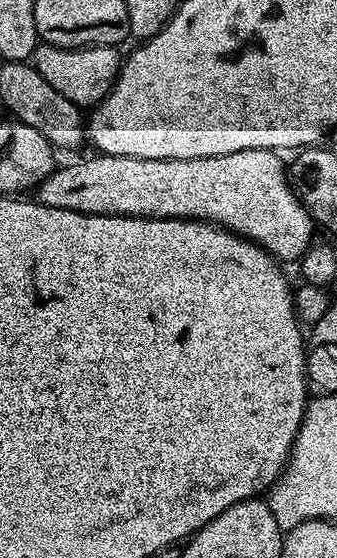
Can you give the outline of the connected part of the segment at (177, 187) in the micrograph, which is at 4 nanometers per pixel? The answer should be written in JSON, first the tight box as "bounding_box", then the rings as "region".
{"bounding_box":[34,149,316,262],"region":[[[249,149],[248,151],[236,151],[232,155],[216,155],[215,157],[201,157],[200,159],[136,159],[126,156],[108,156],[106,154],[93,155],[94,157],[84,161],[72,163],[66,167],[59,166],[50,173],[48,179],[41,182],[34,191],[35,200],[48,207],[57,207],[61,210],[74,210],[82,214],[104,214],[106,217],[151,217],[160,219],[180,219],[181,221],[209,221],[212,225],[221,225],[230,233],[236,233],[240,237],[247,237],[254,241],[267,253],[271,253],[279,262],[297,262],[306,254],[315,240],[314,229],[316,222],[310,212],[300,203],[295,195],[294,188],[290,186],[290,174],[287,162],[281,161],[279,154],[273,149]]]}

